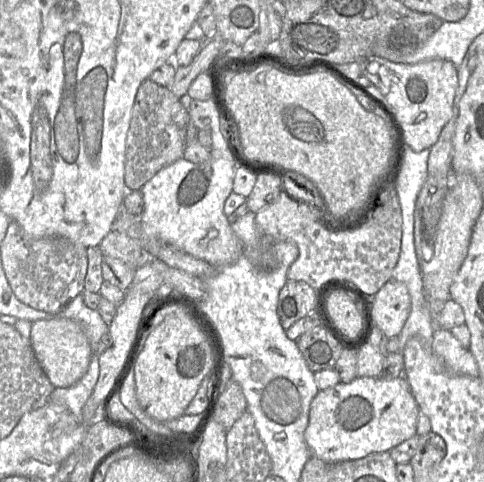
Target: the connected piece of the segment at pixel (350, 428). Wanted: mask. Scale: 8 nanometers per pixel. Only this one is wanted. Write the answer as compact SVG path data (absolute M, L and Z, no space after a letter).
M404 376L396 379L357 377L350 383L338 383L326 390L319 390L310 404L304 438L312 457L325 462L356 460L377 452L390 452L416 435L418 414L418 405Z

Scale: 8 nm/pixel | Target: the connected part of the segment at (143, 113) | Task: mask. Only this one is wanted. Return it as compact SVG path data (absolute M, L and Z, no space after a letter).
M149 79L141 83L126 138L126 191L140 190L159 170L183 157L188 121L188 110L169 87L160 86Z

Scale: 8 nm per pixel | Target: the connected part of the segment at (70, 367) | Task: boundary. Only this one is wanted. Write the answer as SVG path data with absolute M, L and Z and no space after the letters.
M53 318L35 321L32 323L29 342L39 365L55 387L73 386L89 368L91 347L79 325L71 319Z

